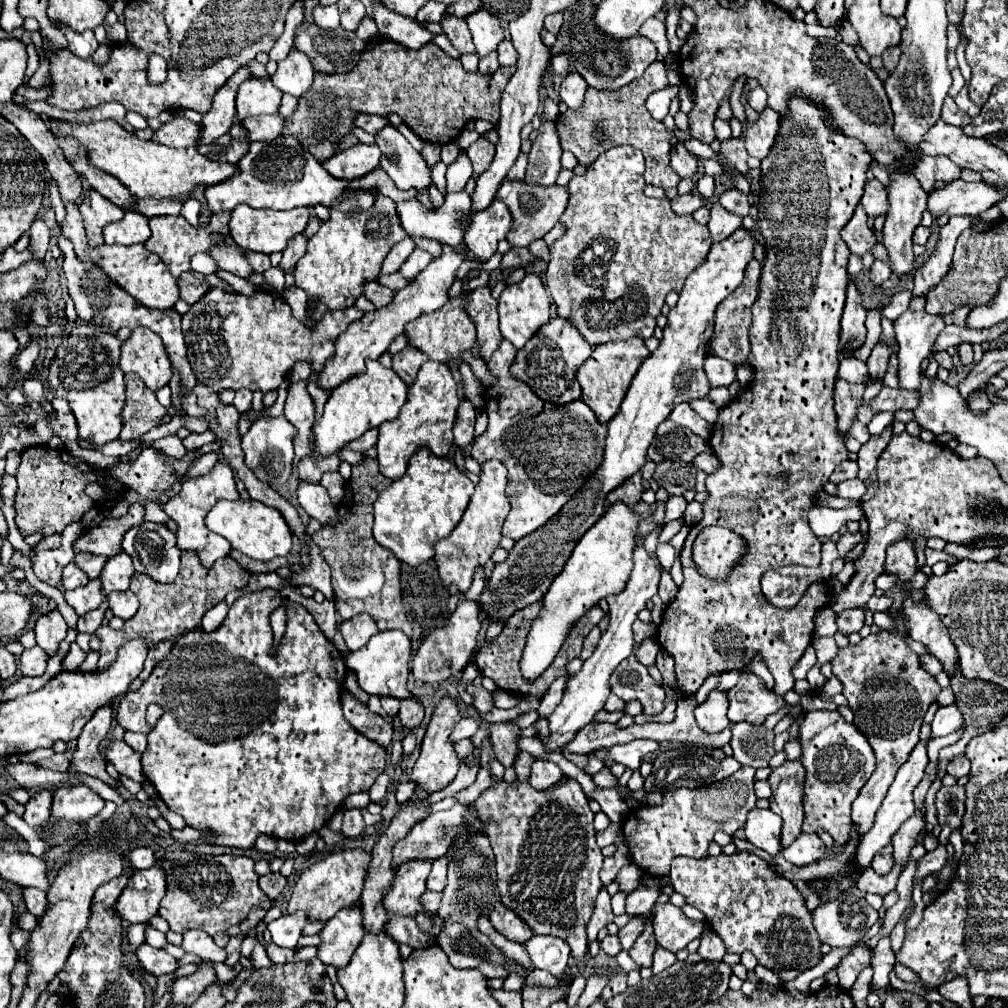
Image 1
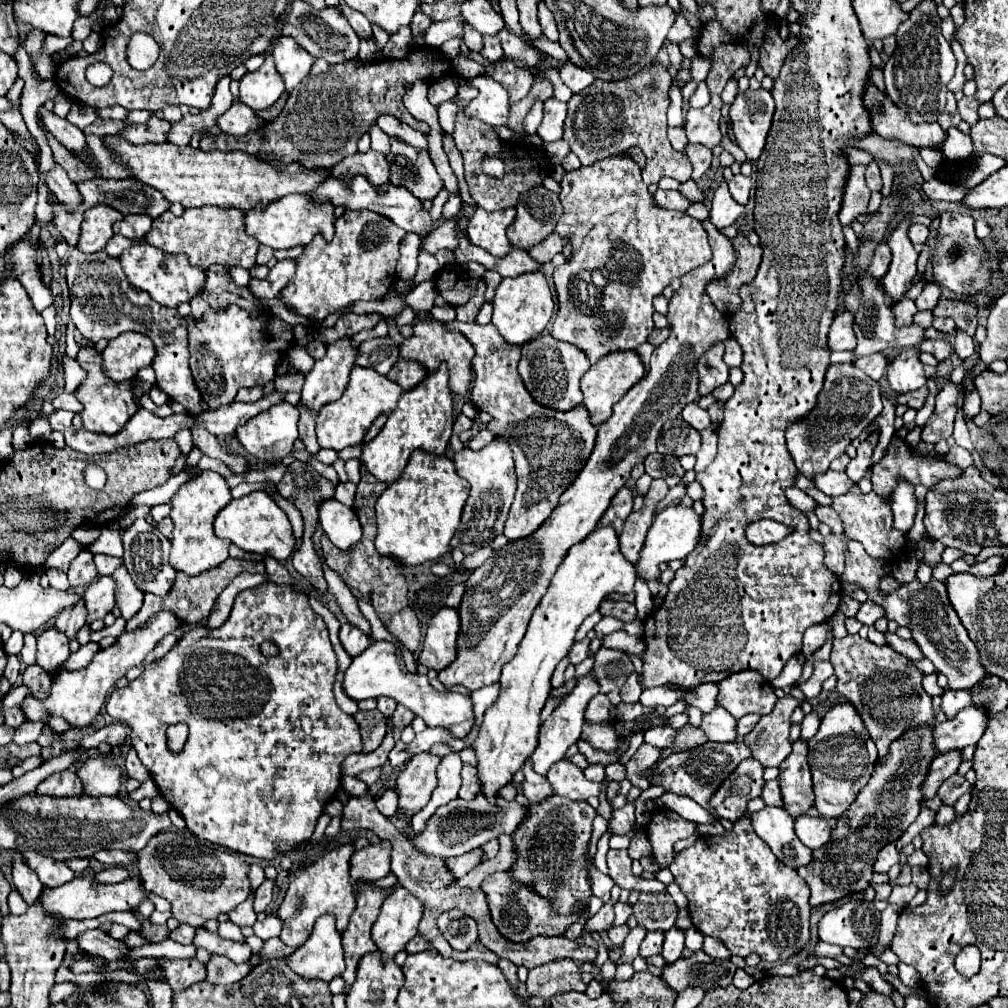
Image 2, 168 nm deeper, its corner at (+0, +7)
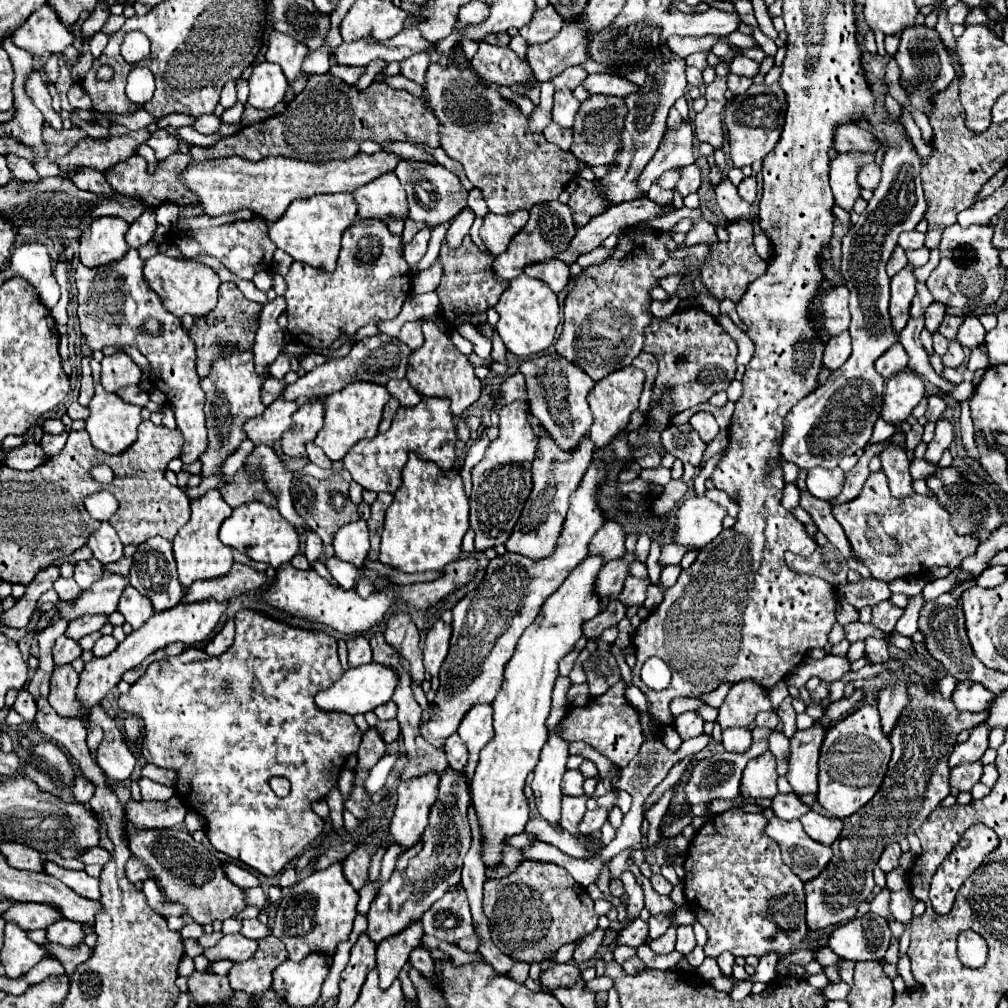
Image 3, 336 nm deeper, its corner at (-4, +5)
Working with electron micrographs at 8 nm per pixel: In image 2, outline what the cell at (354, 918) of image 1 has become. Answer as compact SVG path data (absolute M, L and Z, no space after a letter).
M320 917L310 939L296 949L286 963L306 981L320 979L330 983L334 977L338 977L344 971L344 949L332 917Z

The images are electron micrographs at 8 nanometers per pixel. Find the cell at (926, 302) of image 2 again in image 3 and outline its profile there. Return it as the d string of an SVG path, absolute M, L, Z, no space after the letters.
M930 303L928 305L928 309L926 309L926 313L924 313L924 319L926 319L926 329L930 331L930 333L934 333L936 329L938 329L938 325L940 325L940 321L942 321L942 317L944 317L944 305L942 303Z

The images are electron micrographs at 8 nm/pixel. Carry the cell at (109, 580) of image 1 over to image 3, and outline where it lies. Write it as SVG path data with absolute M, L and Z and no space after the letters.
M82 615L80 619L72 621L66 629L66 635L72 639L82 639L88 633L100 631L108 623L108 615Z

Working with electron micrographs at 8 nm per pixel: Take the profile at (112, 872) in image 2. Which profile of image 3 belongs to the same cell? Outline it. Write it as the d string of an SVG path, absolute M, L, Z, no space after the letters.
M130 857L128 863L126 863L126 877L136 883L136 881L146 881L148 879L148 869L136 859L136 857Z

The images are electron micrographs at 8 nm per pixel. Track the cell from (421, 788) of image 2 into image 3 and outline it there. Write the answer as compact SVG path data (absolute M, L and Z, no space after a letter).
M430 771L420 777L400 781L396 809L390 823L394 841L402 847L412 847L428 825L428 813L436 801L436 785L440 773Z

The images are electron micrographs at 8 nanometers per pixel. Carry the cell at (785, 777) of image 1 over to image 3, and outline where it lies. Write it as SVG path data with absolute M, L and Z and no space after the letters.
M812 725L810 729L794 733L792 741L792 755L788 761L788 773L786 779L792 785L792 791L802 795L816 795L818 791L818 755L820 745L824 739L824 729L818 725Z

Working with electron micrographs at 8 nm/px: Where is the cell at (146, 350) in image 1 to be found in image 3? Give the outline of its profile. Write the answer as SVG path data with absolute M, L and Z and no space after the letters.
M118 351L110 357L102 359L102 387L110 393L138 385L142 379L142 369L132 361L132 357L124 351Z

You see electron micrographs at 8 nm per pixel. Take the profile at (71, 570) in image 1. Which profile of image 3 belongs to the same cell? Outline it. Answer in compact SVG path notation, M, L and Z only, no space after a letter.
M88 559L88 561L76 563L74 581L80 585L80 589L88 589L102 575L104 575L104 569L102 569L102 563L98 559Z

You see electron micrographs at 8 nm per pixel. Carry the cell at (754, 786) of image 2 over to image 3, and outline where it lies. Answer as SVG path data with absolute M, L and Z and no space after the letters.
M766 751L760 757L748 761L740 781L740 795L754 799L772 799L778 793L776 779L778 773L774 757L770 751Z

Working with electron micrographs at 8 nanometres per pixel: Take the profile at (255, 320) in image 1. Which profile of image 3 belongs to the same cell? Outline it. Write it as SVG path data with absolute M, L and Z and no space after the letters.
M230 349L226 357L214 359L210 367L210 375L202 379L202 389L206 393L206 425L208 425L208 451L200 457L202 461L202 473L214 475L218 473L220 463L232 455L240 443L246 439L242 425L250 419L260 415L266 407L260 401L260 389L264 379L270 375L264 373L262 377L256 373L256 367L252 363L252 349L240 351L240 349Z

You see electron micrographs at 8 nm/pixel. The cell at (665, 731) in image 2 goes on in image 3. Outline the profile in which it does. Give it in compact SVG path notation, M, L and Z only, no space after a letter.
M686 711L686 713L676 717L674 729L682 741L698 737L700 733L704 733L704 719L700 715L696 715L694 711Z

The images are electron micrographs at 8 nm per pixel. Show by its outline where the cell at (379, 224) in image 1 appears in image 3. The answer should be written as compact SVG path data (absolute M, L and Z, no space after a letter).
M358 221L352 227L348 227L348 231L344 231L342 235L342 249L340 249L338 265L334 271L308 267L300 261L294 261L284 281L286 281L284 297L288 303L288 309L286 309L288 331L308 347L314 347L314 349L330 347L342 331L352 335L368 323L394 319L400 313L402 303L406 301L410 293L410 271L402 257L402 235L390 233L384 223L360 223Z

